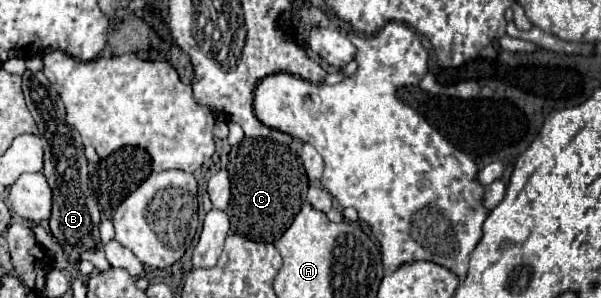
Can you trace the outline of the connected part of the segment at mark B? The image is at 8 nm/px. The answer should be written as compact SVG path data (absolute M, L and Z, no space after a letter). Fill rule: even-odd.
M26 70L22 78L24 78L22 90L24 90L28 110L32 112L38 124L40 136L44 140L44 170L42 172L54 194L52 218L50 218L52 236L58 240L58 244L64 248L64 252L72 260L90 260L100 272L110 270L110 264L104 258L104 246L98 234L100 210L98 210L98 200L94 192L90 192L90 186L88 186L86 156L84 156L84 144L80 140L80 134L76 134L72 126L68 126L64 104L60 96L54 94L50 80L42 72Z

